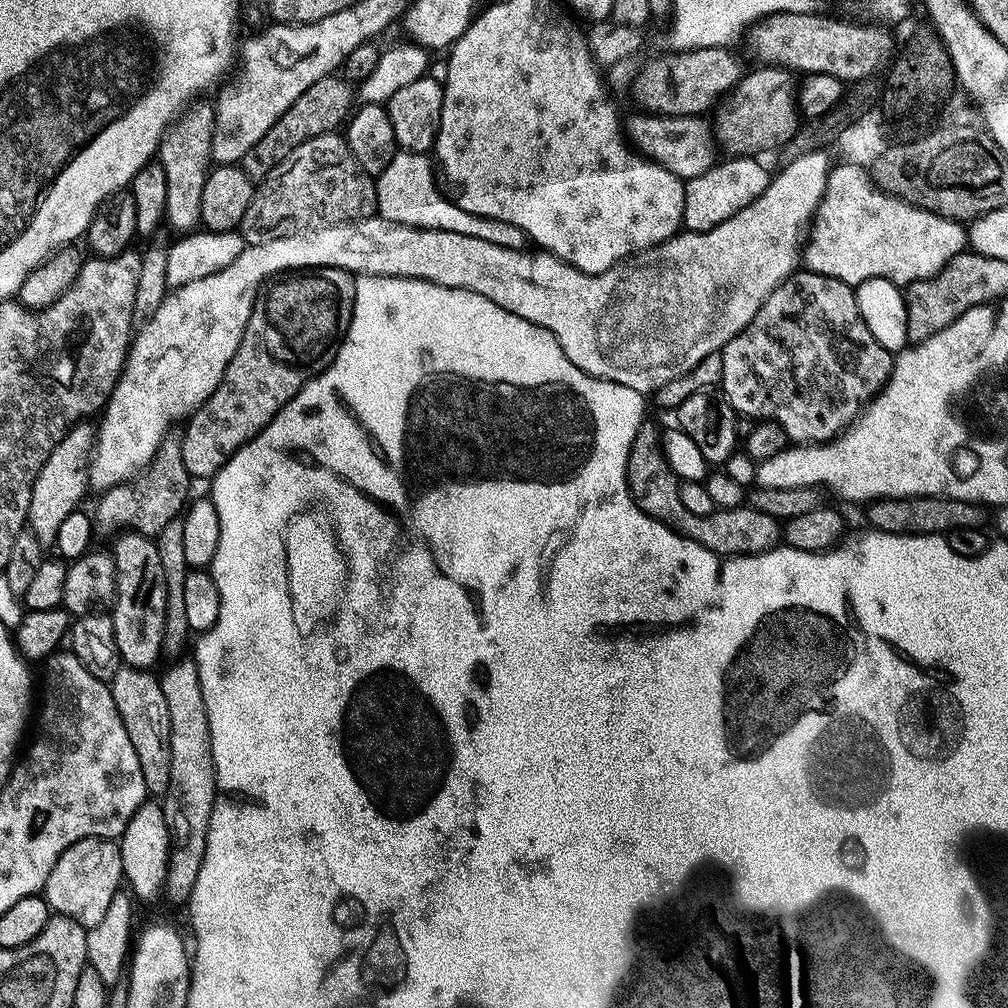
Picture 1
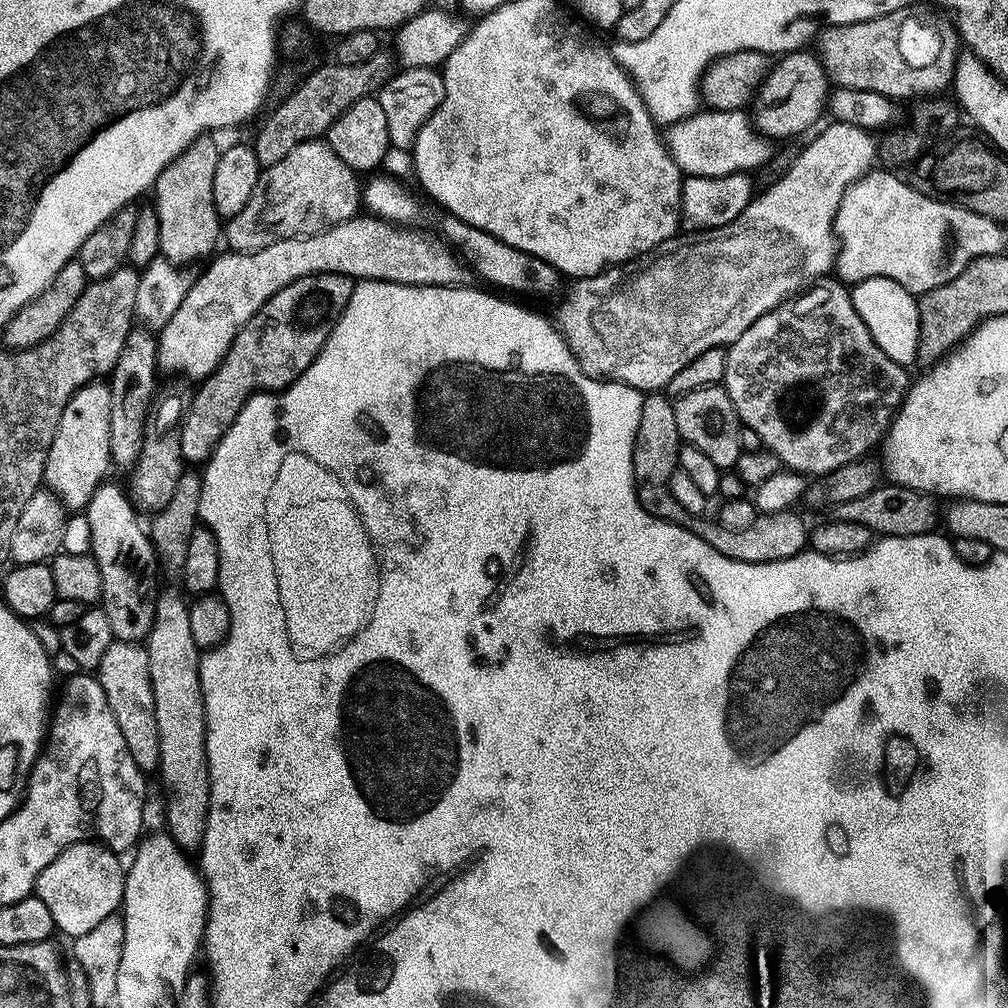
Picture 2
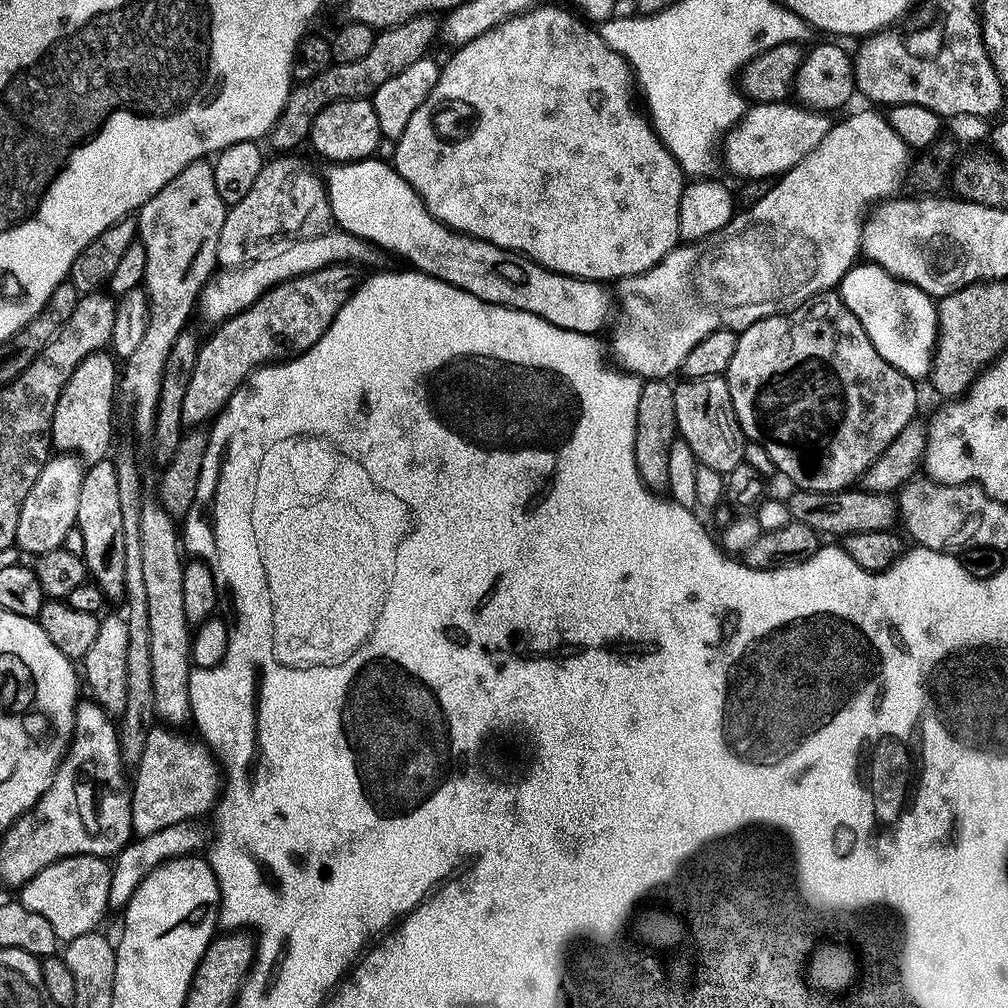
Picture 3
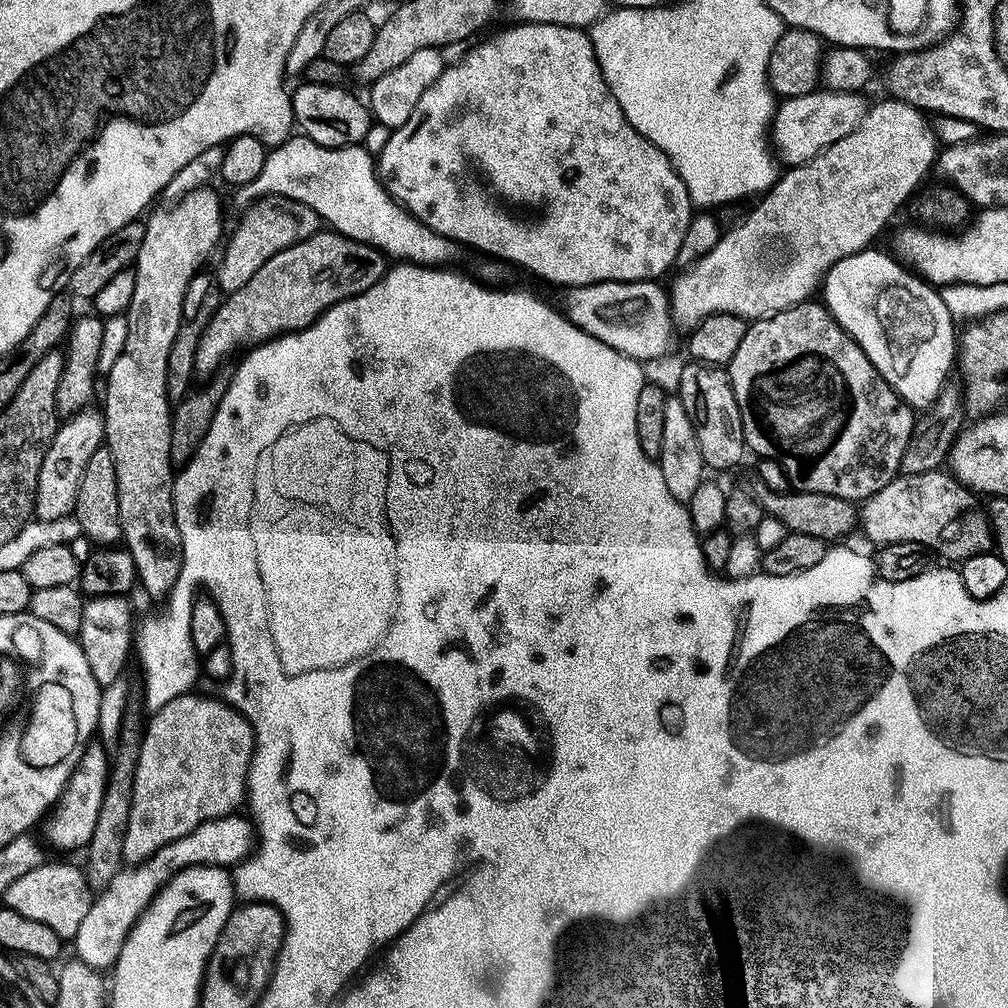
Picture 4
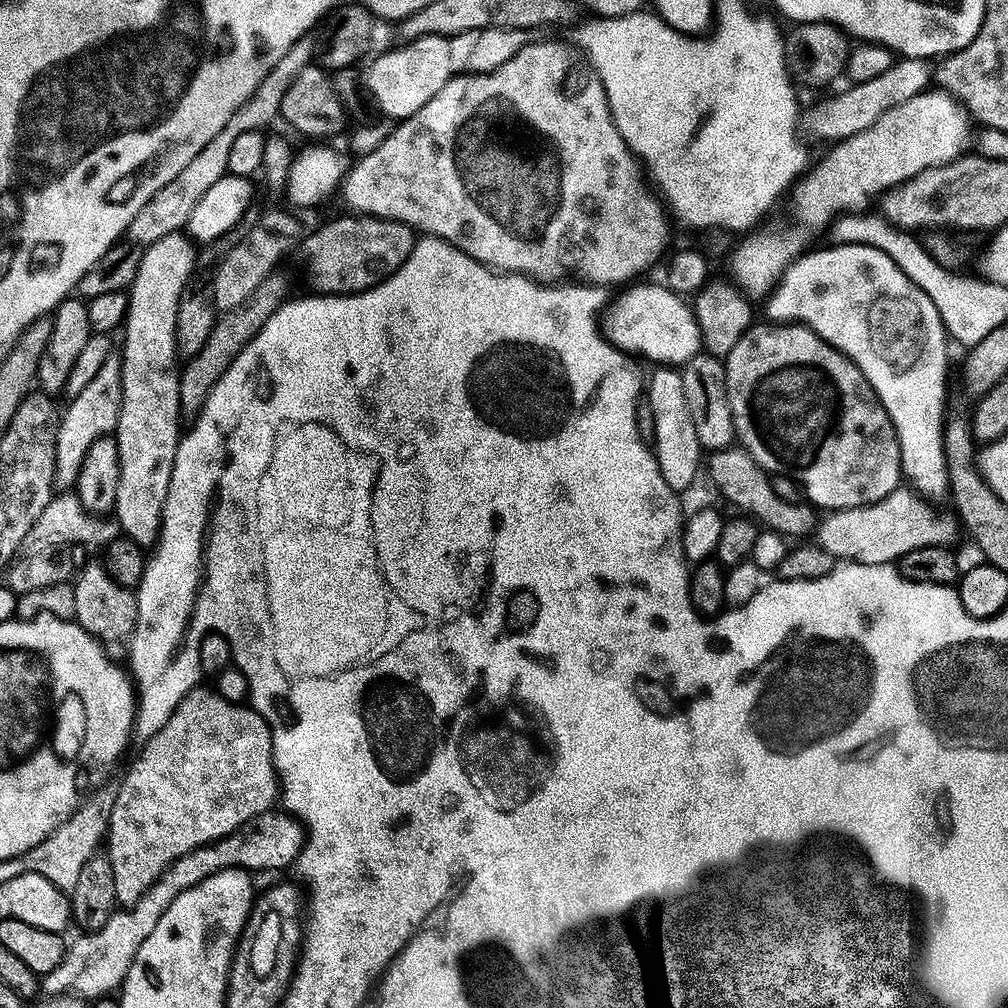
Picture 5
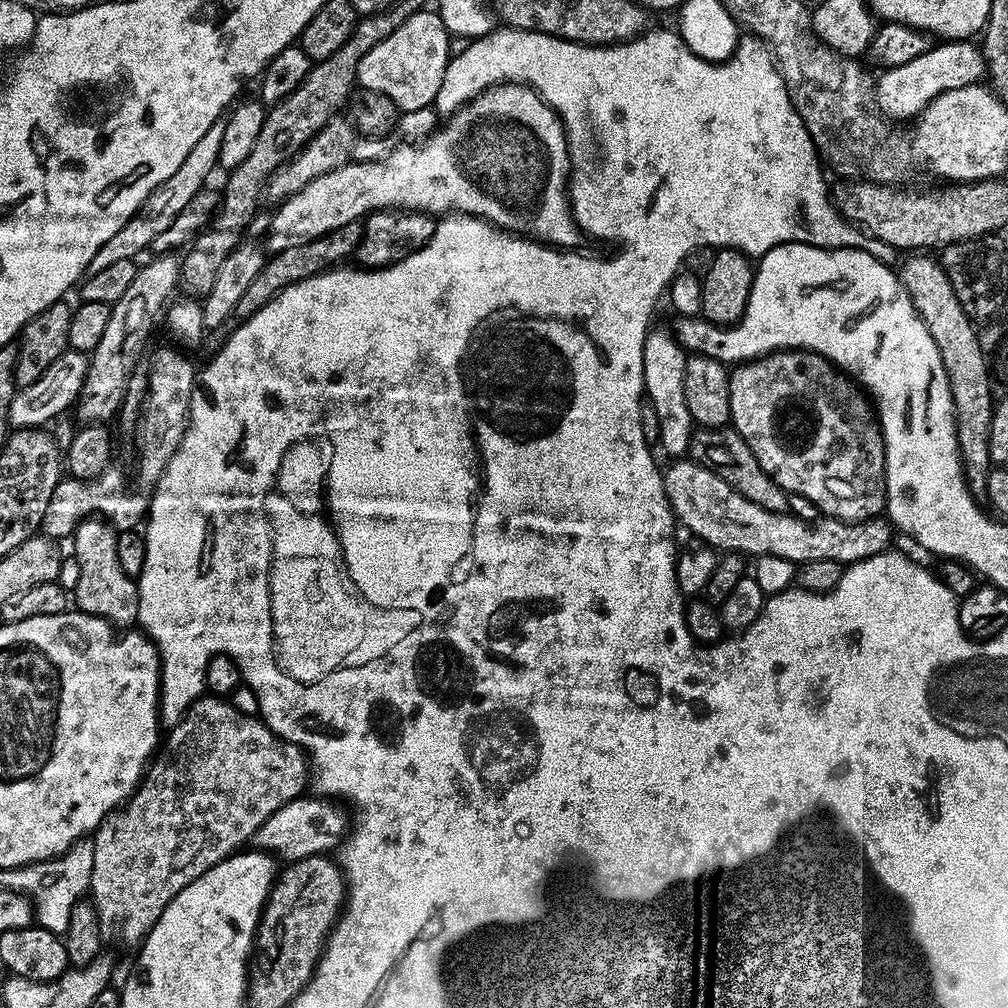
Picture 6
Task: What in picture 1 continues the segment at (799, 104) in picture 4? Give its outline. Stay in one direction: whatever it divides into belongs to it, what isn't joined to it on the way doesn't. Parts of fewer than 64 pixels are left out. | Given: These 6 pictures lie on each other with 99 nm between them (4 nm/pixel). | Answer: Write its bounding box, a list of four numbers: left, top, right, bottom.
[626,114,718,181]

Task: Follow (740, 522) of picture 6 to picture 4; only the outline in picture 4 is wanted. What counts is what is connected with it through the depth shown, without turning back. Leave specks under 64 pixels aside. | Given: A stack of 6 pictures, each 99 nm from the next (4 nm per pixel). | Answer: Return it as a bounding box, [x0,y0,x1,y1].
[858,470,994,562]

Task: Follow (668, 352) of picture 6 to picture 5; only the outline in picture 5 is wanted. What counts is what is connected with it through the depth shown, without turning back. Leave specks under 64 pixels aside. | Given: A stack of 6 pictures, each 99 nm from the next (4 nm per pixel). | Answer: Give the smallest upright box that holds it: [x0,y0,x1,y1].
[646,366,702,494]

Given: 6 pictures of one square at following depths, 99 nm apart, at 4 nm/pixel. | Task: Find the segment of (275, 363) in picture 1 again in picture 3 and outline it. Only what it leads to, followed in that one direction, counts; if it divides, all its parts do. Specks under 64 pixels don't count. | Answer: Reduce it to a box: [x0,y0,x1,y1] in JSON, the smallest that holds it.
[182,264,361,430]

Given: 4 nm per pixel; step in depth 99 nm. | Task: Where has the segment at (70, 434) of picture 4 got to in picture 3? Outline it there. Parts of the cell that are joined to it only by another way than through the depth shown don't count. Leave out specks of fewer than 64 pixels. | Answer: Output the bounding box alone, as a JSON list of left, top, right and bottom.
[15,454,85,558]

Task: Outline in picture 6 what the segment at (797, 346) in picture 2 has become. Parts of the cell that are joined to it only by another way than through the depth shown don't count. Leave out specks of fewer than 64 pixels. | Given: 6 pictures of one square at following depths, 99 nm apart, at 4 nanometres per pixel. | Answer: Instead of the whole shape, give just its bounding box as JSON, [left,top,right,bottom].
[728,348,886,520]

